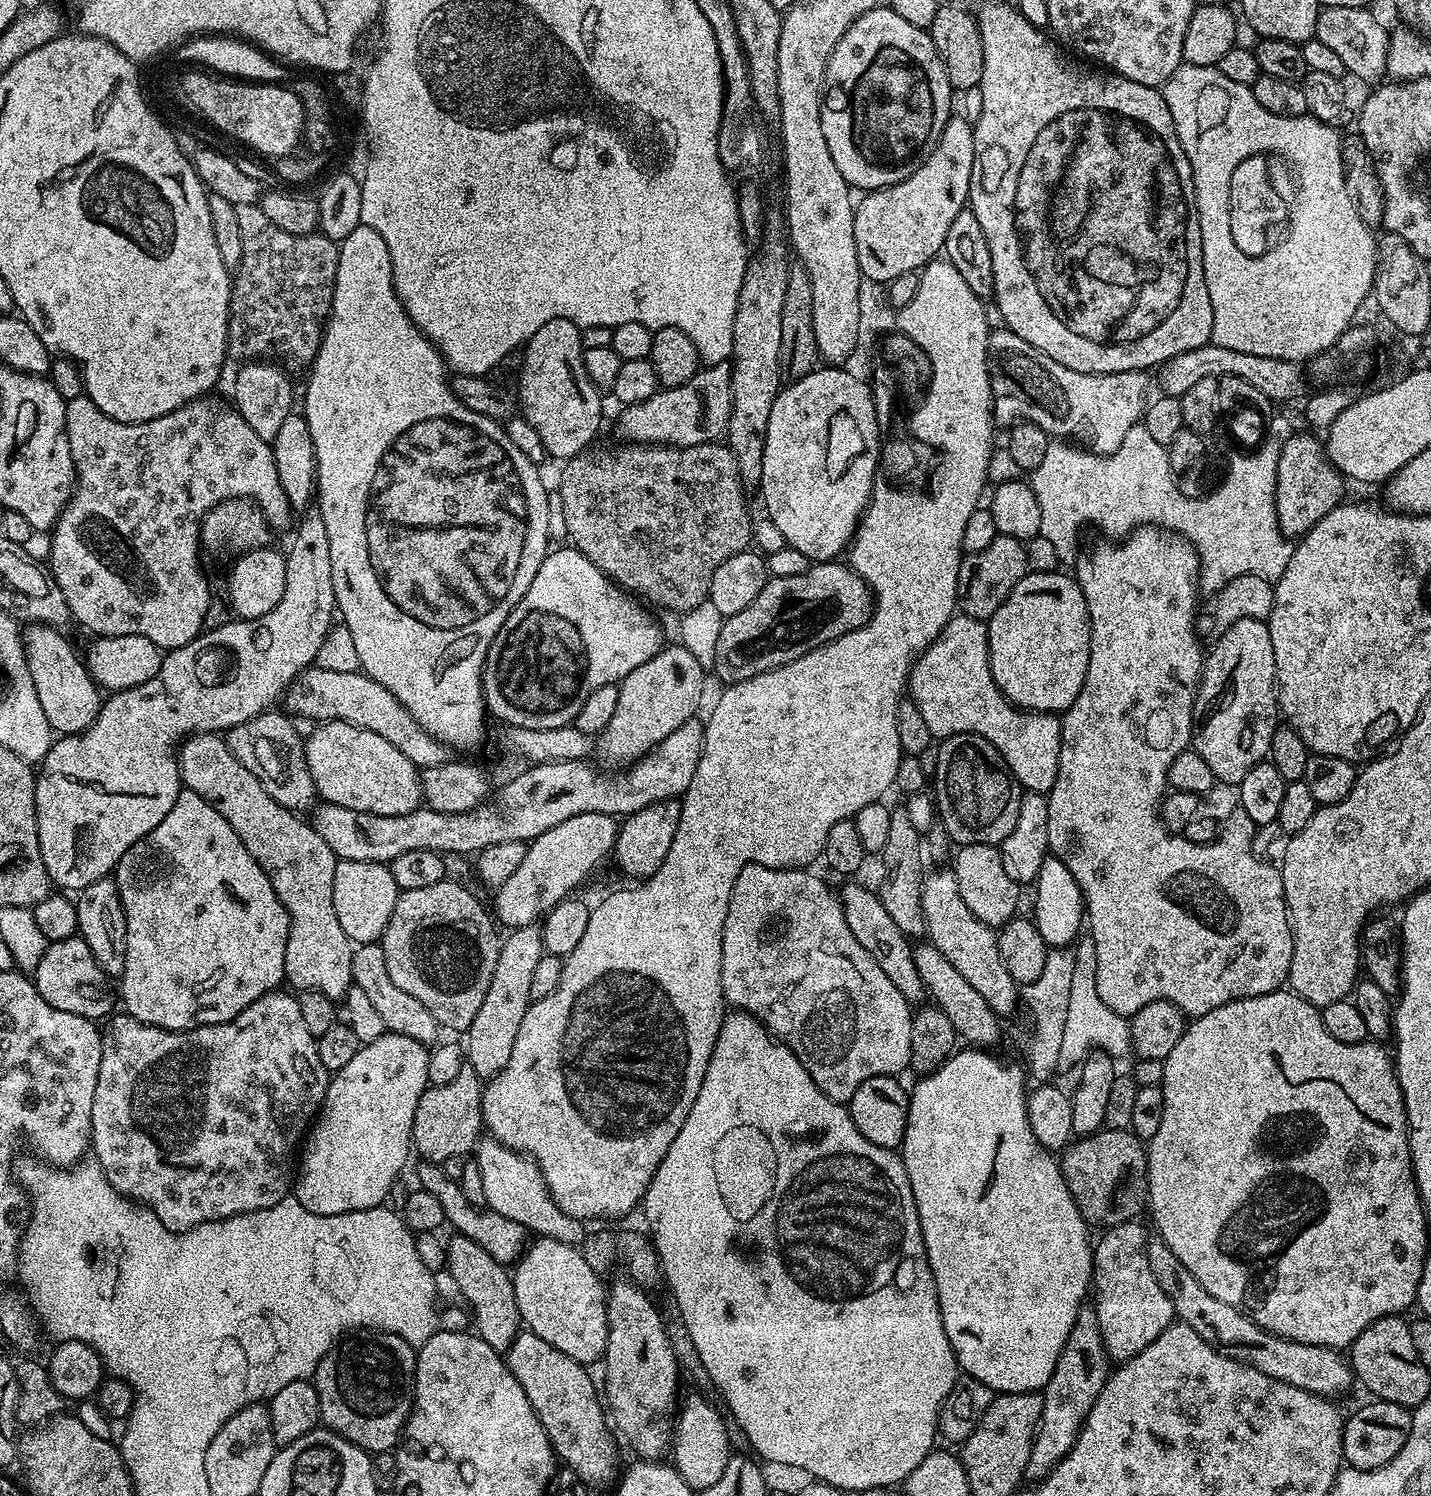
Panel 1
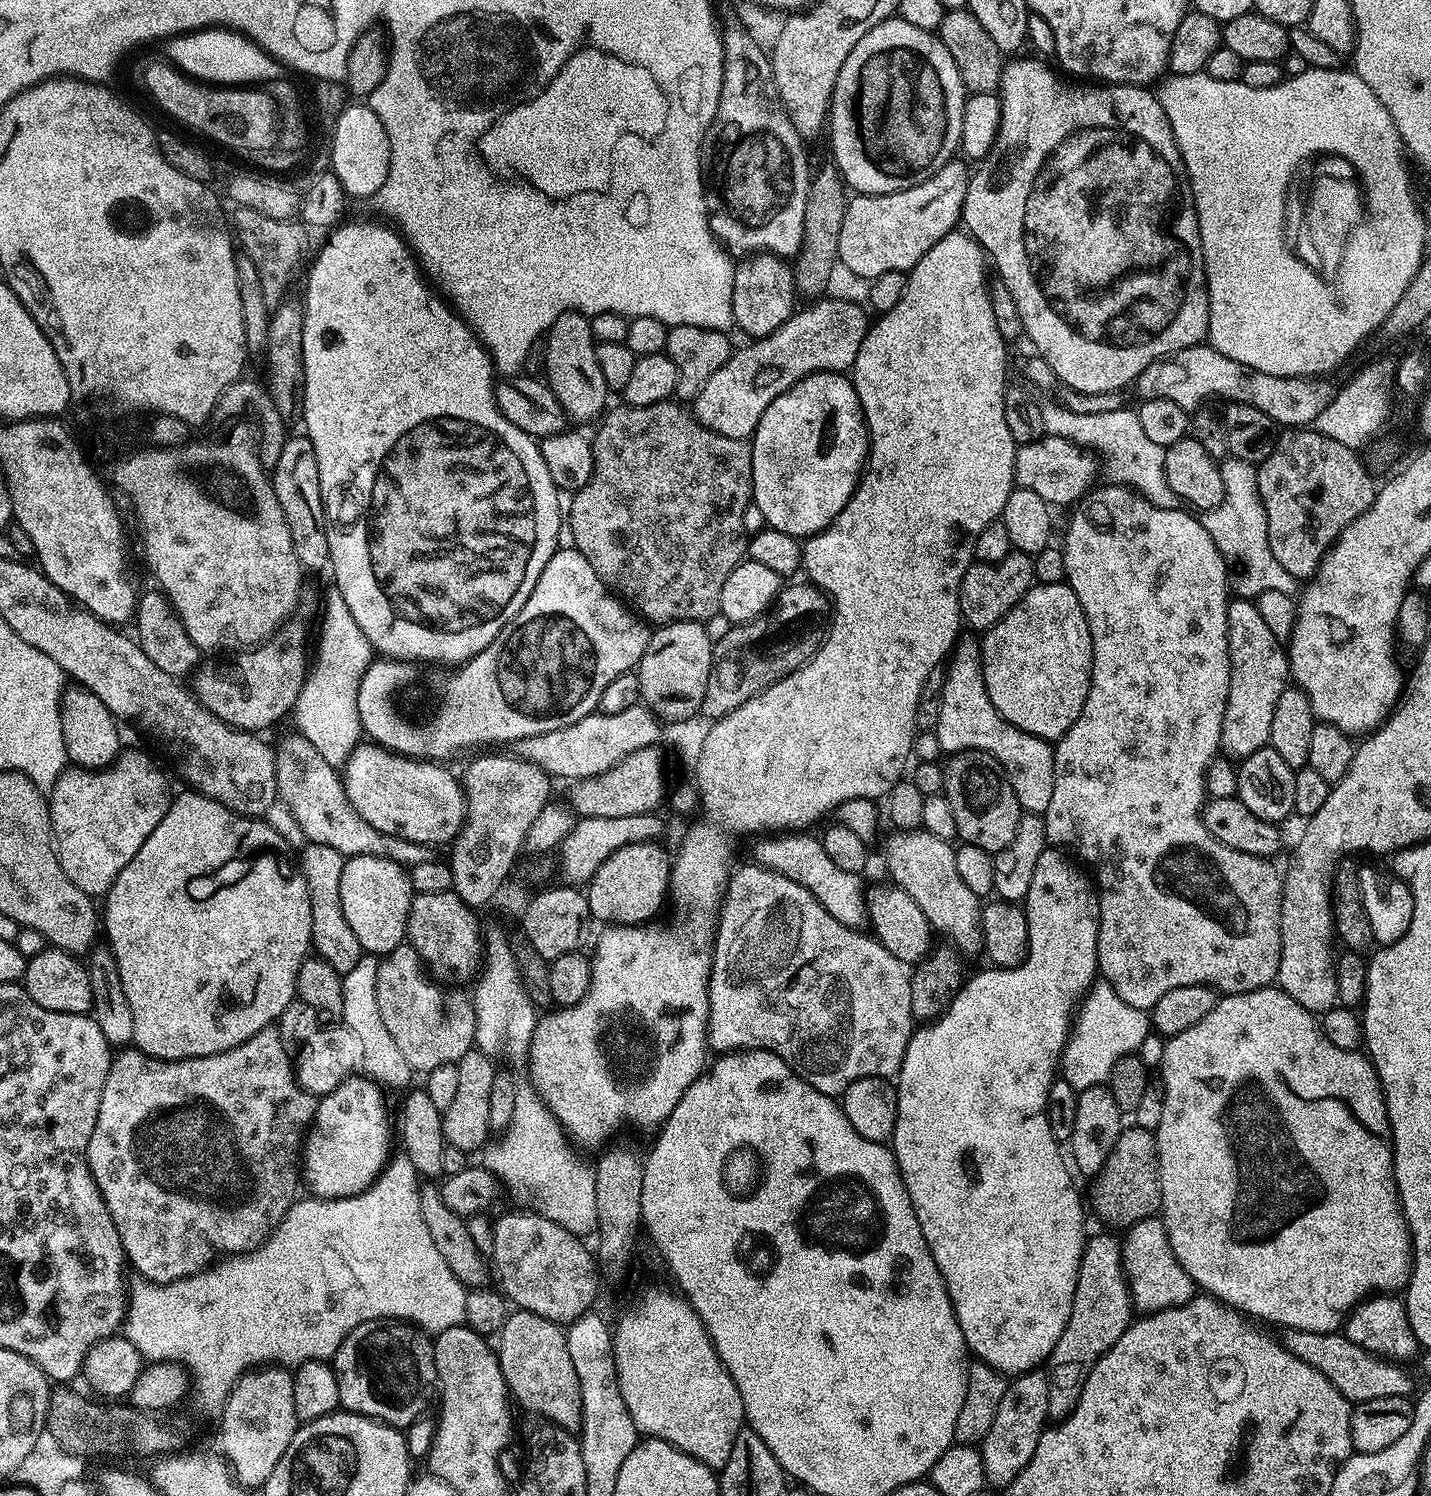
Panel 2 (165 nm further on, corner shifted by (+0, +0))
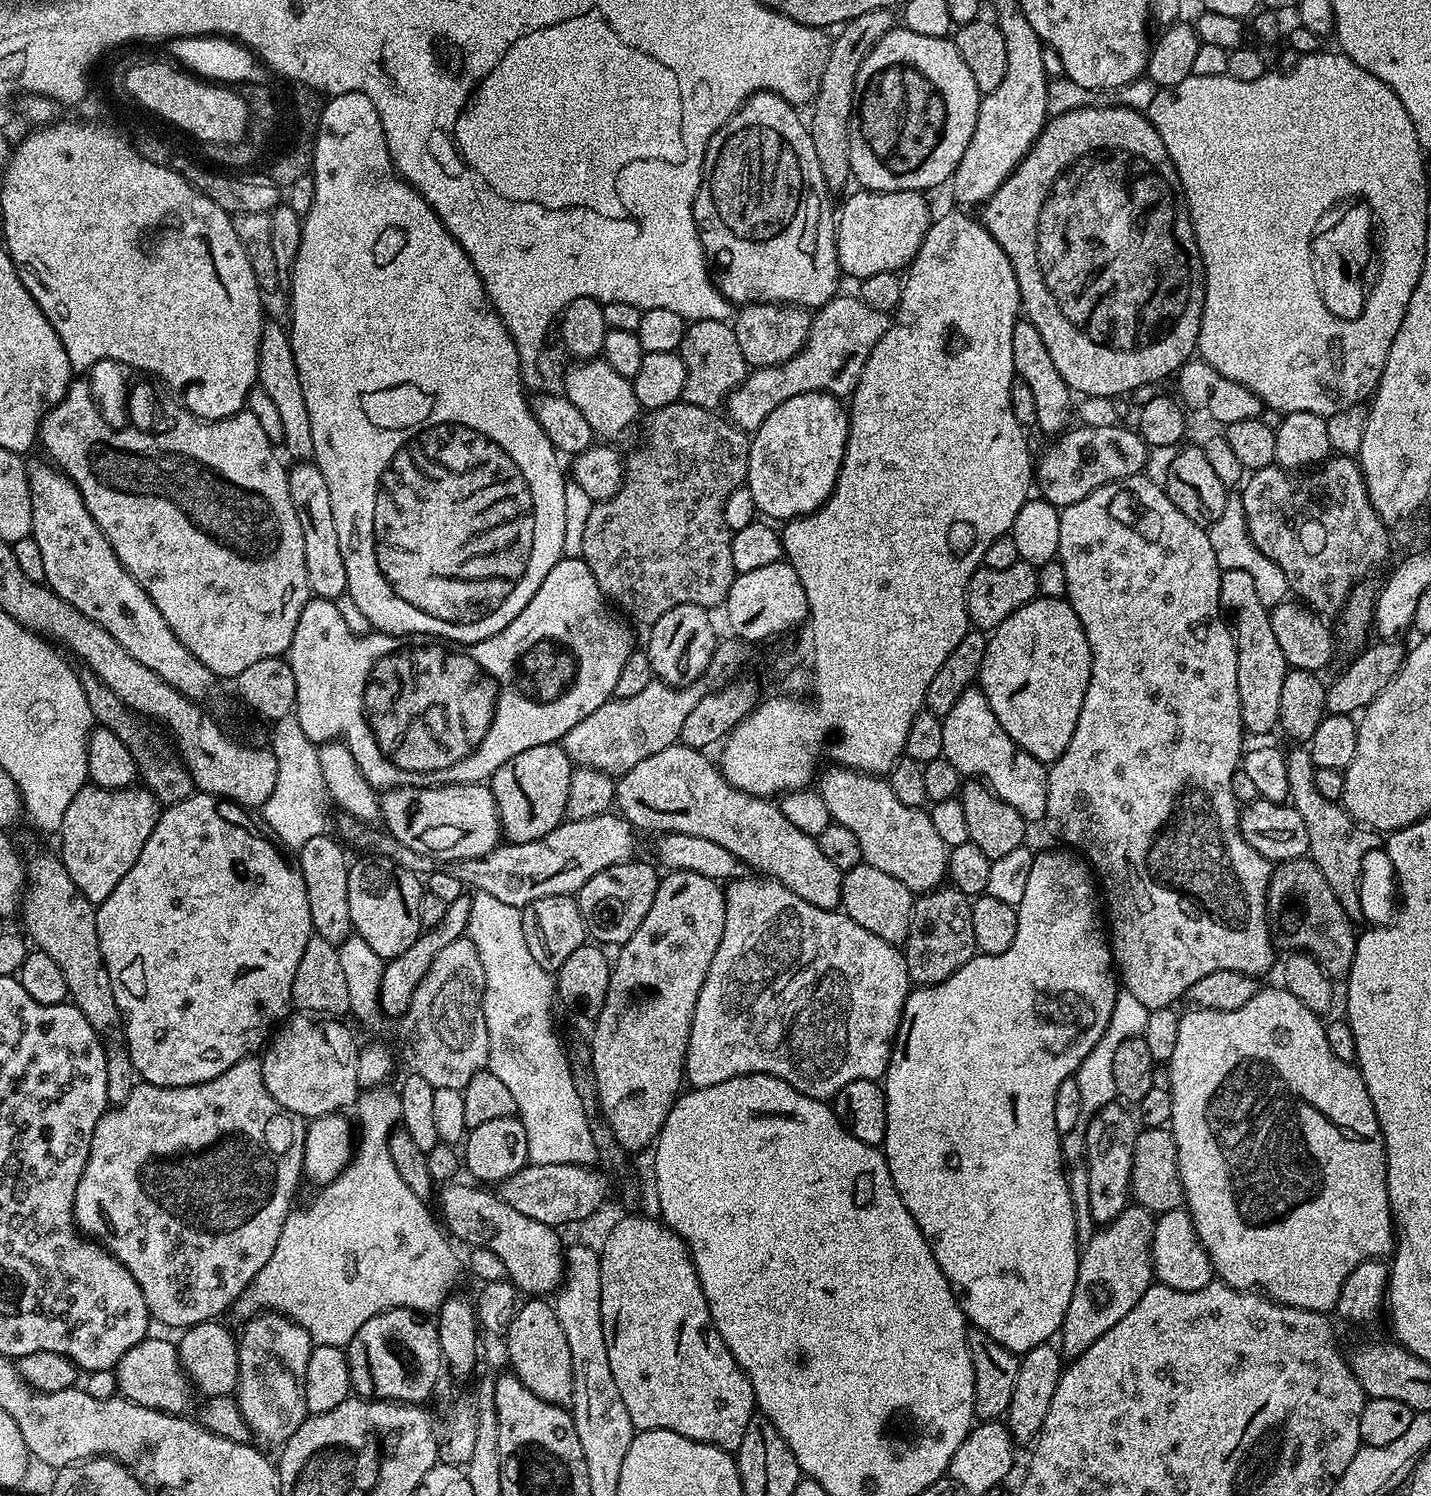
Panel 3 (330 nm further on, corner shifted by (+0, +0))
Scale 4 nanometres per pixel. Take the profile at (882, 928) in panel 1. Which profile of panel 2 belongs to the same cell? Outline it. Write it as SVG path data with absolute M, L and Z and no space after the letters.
M780 834L775 838L764 838L756 848L755 863L772 868L778 874L790 878L790 882L798 882L806 890L818 898L818 902L830 914L830 918L838 918L842 926L863 929L869 923L866 884L863 884L861 873L842 870L826 854L819 839L812 834Z

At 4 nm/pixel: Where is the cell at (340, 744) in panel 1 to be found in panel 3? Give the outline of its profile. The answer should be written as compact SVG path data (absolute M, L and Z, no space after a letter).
M487 783L408 787L393 786L379 797L387 835L402 846L423 856L433 856L438 862L451 862L485 856L501 843L500 815Z

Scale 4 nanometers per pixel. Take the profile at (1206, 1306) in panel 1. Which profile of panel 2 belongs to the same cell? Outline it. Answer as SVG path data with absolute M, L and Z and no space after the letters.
M1285 1328L1282 1332L1284 1349L1306 1362L1306 1366L1314 1366L1318 1374L1326 1374L1330 1382L1350 1402L1361 1404L1374 1398L1394 1398L1395 1396L1411 1397L1412 1380L1403 1372L1399 1363L1391 1360L1381 1360L1379 1356L1362 1350L1350 1338L1340 1332L1311 1332L1297 1328Z

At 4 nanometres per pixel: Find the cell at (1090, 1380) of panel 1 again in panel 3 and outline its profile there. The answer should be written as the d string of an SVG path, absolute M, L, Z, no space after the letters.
M1129 1206L1118 1218L1093 1232L1083 1245L1074 1294L1058 1333L1058 1348L1065 1357L1075 1358L1094 1346L1114 1322L1122 1322L1122 1318L1134 1310L1138 1298L1152 1287L1152 1231L1155 1225L1153 1213L1139 1206Z

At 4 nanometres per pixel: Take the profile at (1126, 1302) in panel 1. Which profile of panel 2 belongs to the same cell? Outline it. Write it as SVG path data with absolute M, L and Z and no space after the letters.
M1148 1216L1127 1229L1120 1245L1120 1261L1124 1264L1128 1295L1132 1297L1132 1306L1137 1313L1151 1314L1167 1308L1177 1308L1197 1295L1198 1286L1190 1274L1182 1270L1178 1258L1174 1258L1174 1250L1170 1250L1163 1219Z

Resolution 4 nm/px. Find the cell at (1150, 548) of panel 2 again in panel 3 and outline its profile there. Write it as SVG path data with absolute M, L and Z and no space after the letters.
M1147 475L1131 476L1113 484L1103 484L1082 498L1082 502L1062 509L1058 559L1066 570L1066 599L1074 614L1078 614L1090 642L1092 673L1082 702L1082 714L1078 714L1078 726L1074 726L1074 738L1070 738L1070 746L1066 746L1064 753L1048 768L1043 823L1048 824L1058 839L1065 840L1069 849L1079 853L1098 877L1119 983L1123 991L1134 994L1142 1006L1151 1010L1173 1007L1177 1003L1175 1000L1187 994L1198 978L1206 978L1206 974L1214 974L1214 970L1238 970L1247 976L1263 977L1263 972L1272 964L1274 953L1274 941L1268 927L1268 888L1272 884L1273 865L1262 858L1254 846L1247 844L1238 830L1240 808L1232 793L1232 775L1241 767L1246 739L1238 702L1238 654L1232 629L1220 610L1222 569L1218 567L1218 558L1214 558L1214 546L1210 546L1205 525L1190 522L1190 518L1170 502L1163 487Z

